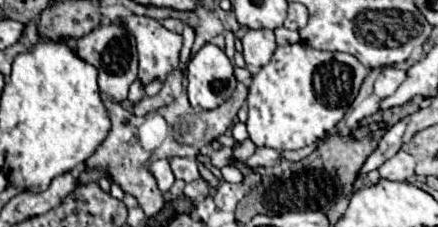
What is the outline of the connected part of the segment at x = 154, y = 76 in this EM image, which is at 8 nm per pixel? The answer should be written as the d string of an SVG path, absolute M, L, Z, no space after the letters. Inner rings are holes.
M126 16L120 18L120 26L136 38L136 50L140 60L138 80L142 86L160 80L178 68L178 54L182 48L182 36L166 30L158 20L148 16ZM166 58L166 60L162 60Z

